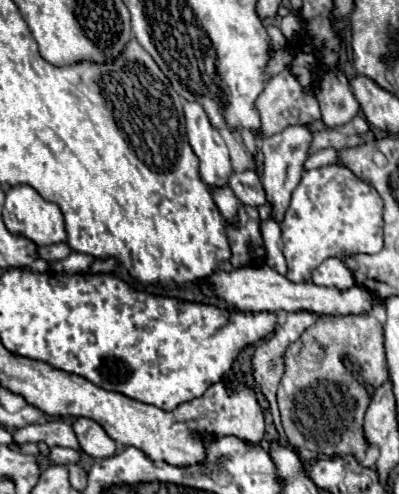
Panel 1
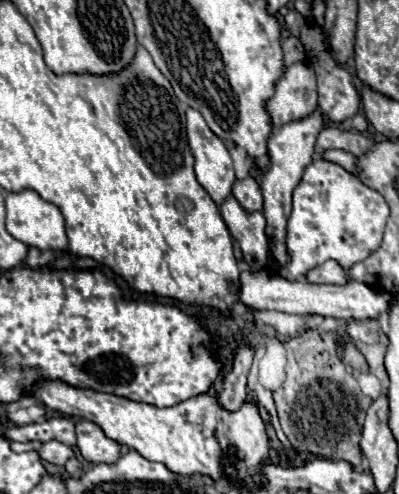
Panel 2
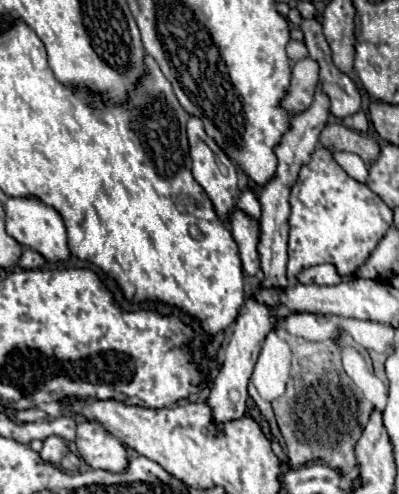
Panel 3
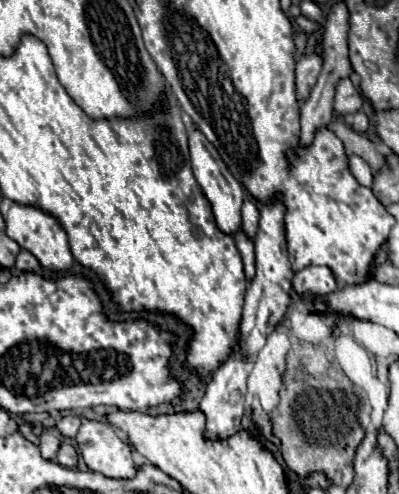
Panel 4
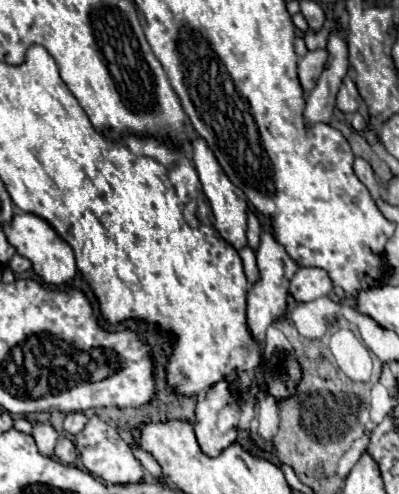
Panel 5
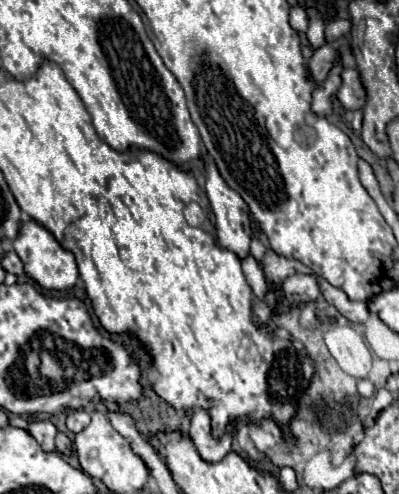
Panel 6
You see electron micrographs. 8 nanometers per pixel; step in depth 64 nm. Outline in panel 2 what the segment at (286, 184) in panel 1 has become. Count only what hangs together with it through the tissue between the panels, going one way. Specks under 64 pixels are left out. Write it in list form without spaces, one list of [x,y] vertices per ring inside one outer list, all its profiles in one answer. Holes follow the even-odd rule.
[[[320,110],[314,112],[312,116],[306,116],[304,120],[288,122],[284,128],[274,130],[268,136],[266,148],[268,148],[268,166],[264,168],[262,176],[262,196],[264,196],[264,216],[266,216],[266,234],[274,238],[272,242],[272,254],[274,258],[284,266],[286,264],[286,246],[284,246],[284,236],[286,236],[286,220],[292,210],[292,190],[298,186],[304,168],[312,162],[314,156],[314,144],[316,136],[322,130],[322,114]]]

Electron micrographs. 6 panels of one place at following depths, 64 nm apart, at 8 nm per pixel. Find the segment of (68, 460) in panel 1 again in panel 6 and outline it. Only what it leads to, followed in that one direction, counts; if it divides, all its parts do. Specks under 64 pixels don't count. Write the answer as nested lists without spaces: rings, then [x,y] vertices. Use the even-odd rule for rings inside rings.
[[[32,422],[28,432],[36,438],[36,442],[40,444],[40,448],[44,452],[52,452],[54,450],[54,438],[58,434],[56,426],[52,422]]]

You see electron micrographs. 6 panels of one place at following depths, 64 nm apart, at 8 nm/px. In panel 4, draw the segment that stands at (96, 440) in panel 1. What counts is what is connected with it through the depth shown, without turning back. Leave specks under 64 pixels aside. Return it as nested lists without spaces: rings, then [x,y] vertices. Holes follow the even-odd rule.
[[[82,420],[76,434],[78,450],[86,466],[108,478],[136,476],[130,446],[118,438],[112,426],[98,420]]]

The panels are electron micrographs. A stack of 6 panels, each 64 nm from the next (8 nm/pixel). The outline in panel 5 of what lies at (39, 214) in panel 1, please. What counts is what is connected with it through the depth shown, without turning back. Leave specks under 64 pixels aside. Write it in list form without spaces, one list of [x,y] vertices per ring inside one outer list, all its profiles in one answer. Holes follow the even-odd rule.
[[[14,212],[8,228],[6,228],[8,242],[16,248],[18,254],[26,256],[34,264],[34,272],[46,282],[46,284],[64,284],[70,282],[76,274],[76,262],[74,252],[66,240],[58,236],[58,232],[40,216],[30,212]]]

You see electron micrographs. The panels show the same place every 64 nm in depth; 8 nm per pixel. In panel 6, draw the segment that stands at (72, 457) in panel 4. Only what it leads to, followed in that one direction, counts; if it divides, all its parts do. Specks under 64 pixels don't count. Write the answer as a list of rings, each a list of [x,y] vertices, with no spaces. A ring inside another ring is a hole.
[[[62,432],[56,436],[56,452],[60,452],[62,456],[72,456],[72,442]]]

